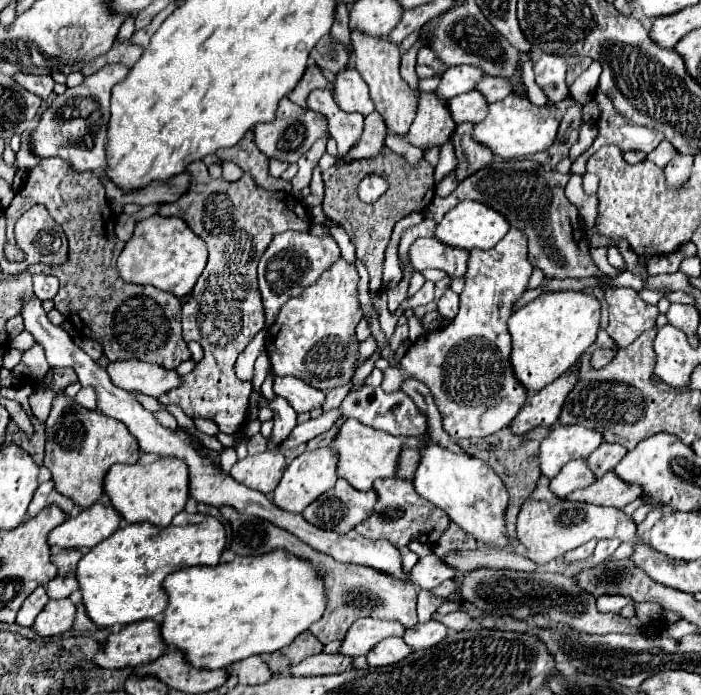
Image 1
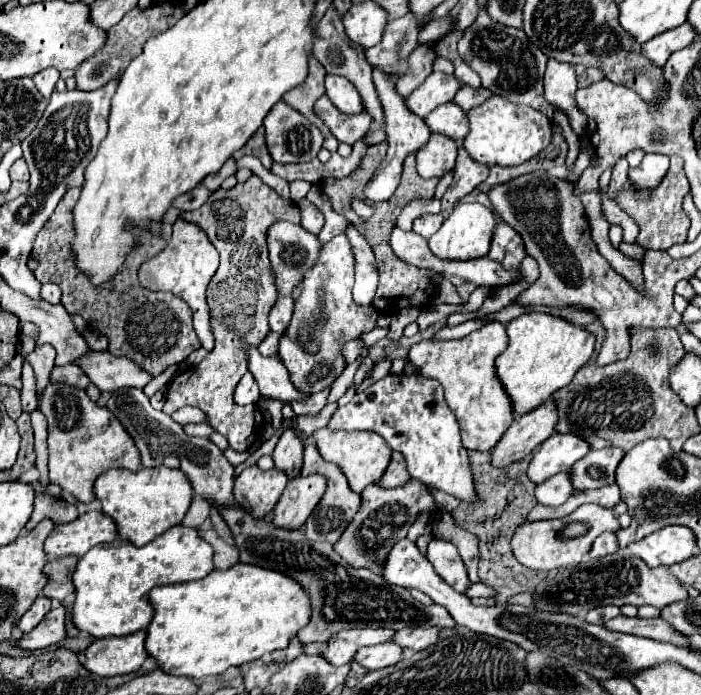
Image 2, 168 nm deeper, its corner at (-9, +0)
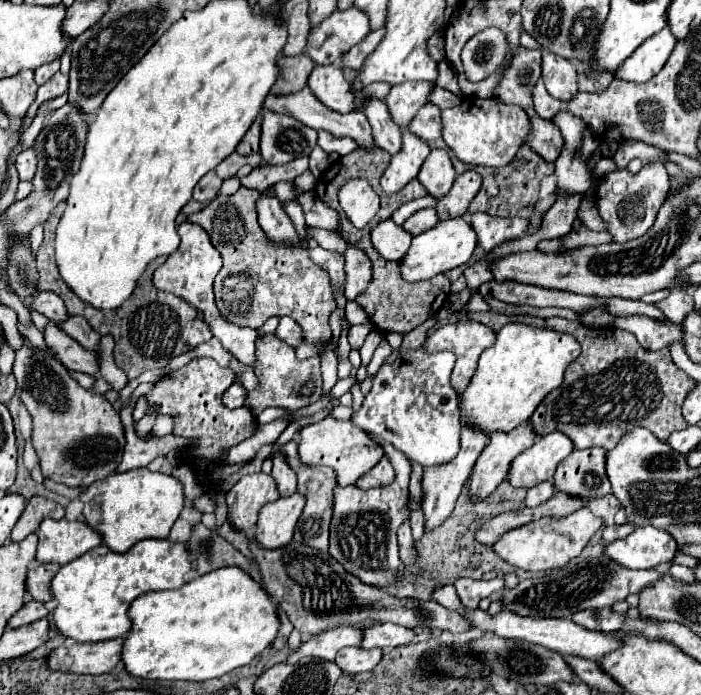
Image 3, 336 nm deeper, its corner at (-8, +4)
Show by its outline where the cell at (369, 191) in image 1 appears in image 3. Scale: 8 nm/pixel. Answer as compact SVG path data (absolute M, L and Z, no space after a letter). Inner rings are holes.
M406 131L402 133L402 141L404 141L402 153L398 153L398 157L390 159L390 165L380 181L380 185L386 193L396 193L406 183L416 179L424 159L430 153L430 149L424 141L418 141L418 137L410 137L410 133L406 133Z

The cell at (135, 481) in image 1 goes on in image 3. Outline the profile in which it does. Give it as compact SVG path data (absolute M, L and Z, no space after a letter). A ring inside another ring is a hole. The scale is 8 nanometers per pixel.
M146 467L96 481L80 495L80 501L84 503L86 525L100 533L104 545L114 553L126 553L142 539L166 539L184 507L182 483L172 475L152 473Z

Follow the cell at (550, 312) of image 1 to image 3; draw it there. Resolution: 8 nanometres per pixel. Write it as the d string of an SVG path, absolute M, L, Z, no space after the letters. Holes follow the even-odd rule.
M522 323L504 325L496 335L494 345L480 355L470 385L460 393L458 407L462 423L482 433L508 433L526 423L546 393L562 383L566 365L570 365L578 353L580 345L572 335Z

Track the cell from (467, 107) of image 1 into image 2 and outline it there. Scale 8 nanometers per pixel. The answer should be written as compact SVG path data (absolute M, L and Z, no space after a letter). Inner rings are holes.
M443 103L439 109L435 109L429 117L425 117L425 123L433 133L443 133L447 137L455 137L455 141L463 141L463 137L469 131L469 119L467 111L463 111L457 103Z

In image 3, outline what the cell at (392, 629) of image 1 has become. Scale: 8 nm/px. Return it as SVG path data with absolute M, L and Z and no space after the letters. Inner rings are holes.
M334 627L334 629L326 629L324 633L312 635L306 643L302 643L290 657L288 663L296 663L302 657L318 657L318 659L326 659L326 661L334 661L336 653L342 647L350 647L350 645L358 645L362 631L356 627Z

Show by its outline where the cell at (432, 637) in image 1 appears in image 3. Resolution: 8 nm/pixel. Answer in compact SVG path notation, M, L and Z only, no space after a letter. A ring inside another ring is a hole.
M378 623L362 631L362 649L386 649L386 647L400 647L414 639L414 631L394 623Z

